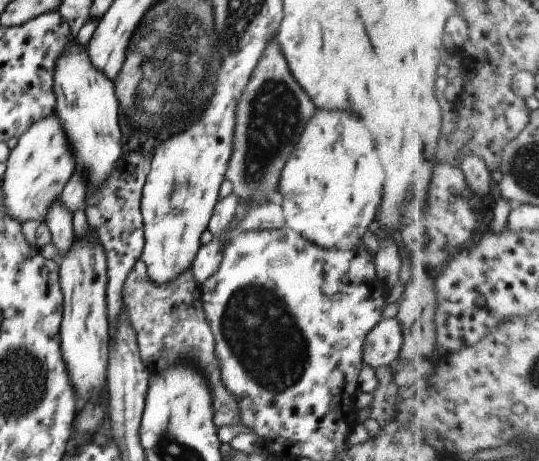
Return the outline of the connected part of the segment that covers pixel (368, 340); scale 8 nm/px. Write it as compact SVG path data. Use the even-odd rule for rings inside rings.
M391 311L380 320L364 338L363 363L375 371L378 368L392 366L400 357L402 331L399 321Z

